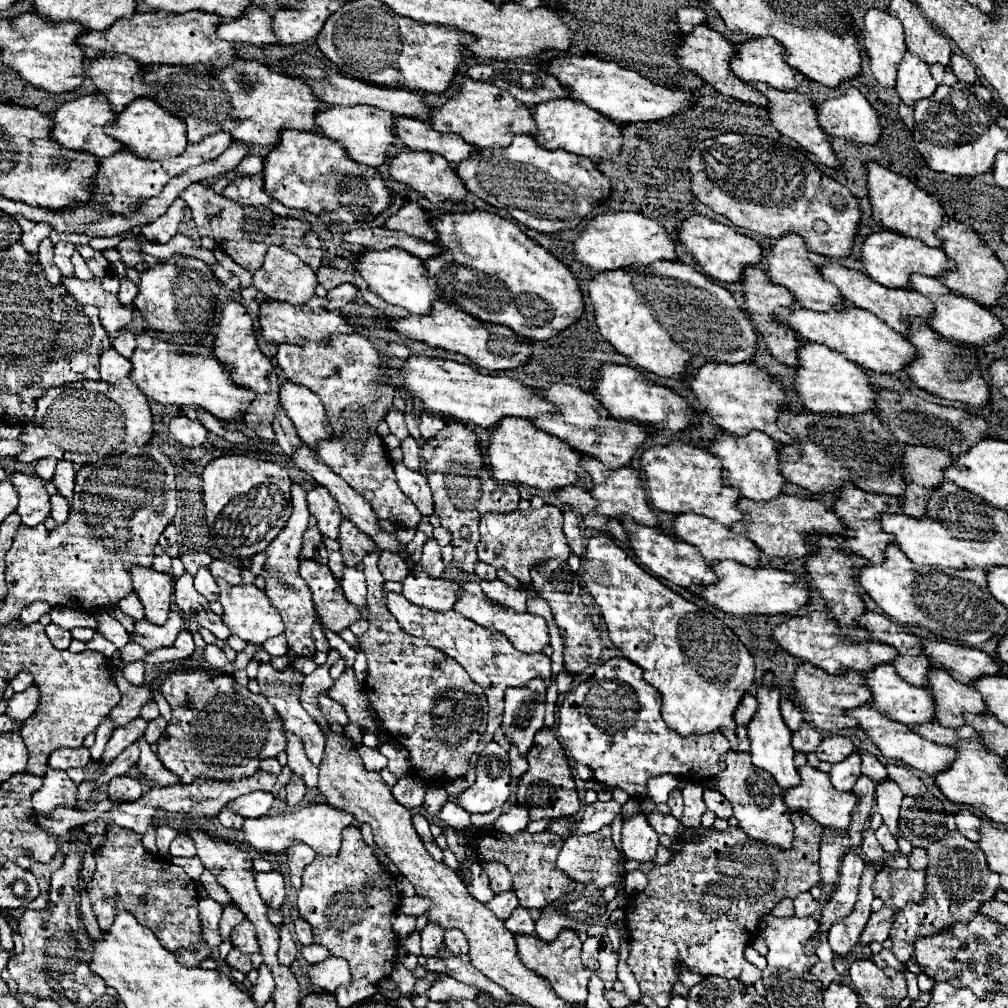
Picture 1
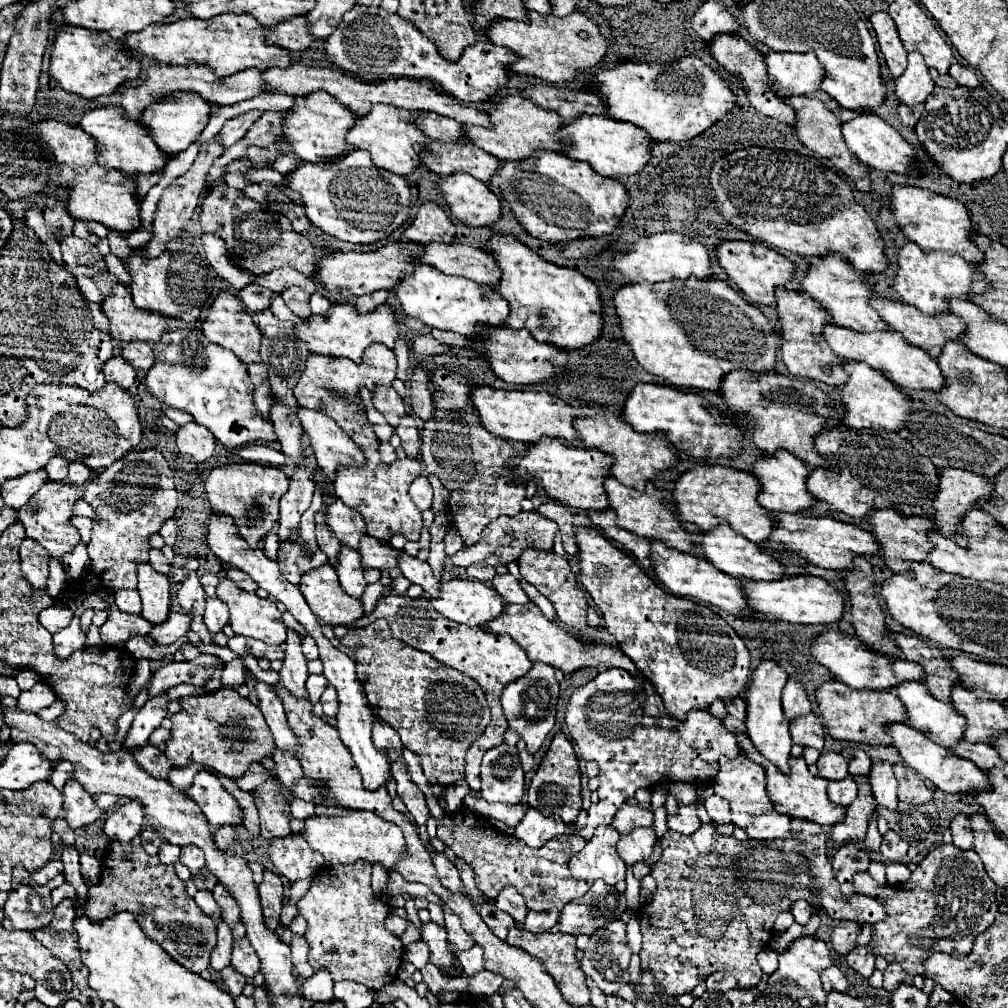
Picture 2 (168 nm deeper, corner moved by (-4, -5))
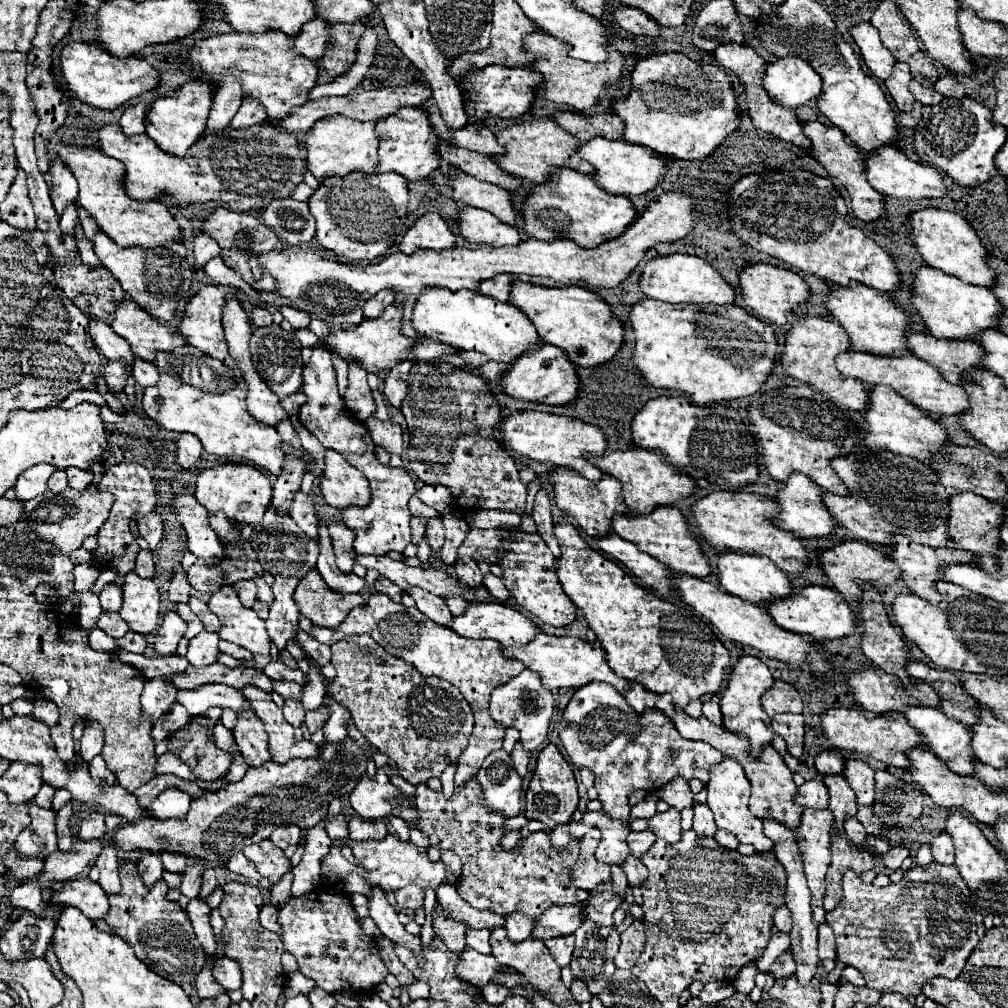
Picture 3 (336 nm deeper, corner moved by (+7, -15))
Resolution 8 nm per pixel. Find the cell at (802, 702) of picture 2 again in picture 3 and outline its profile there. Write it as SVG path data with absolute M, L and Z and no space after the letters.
M774 681L772 689L764 693L762 707L768 715L780 713L802 713L802 699L798 691L786 681Z

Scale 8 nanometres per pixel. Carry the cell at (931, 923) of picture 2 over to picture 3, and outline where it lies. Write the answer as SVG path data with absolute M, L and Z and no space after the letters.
M936 861L926 867L916 865L914 869L904 873L904 879L900 883L890 883L884 889L862 883L860 877L852 869L848 869L842 877L842 887L844 897L840 899L836 909L826 913L826 923L834 929L836 935L838 959L846 965L856 967L864 975L866 985L880 993L898 991L904 997L916 997L922 993L922 985L932 977L956 979L972 949L986 933L982 913L972 907L970 891L956 865L942 865Z

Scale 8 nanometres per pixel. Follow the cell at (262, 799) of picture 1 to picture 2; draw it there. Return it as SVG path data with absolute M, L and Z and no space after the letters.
M199 771L189 789L183 791L191 801L201 807L207 823L211 825L243 825L243 809L233 799L229 791L221 785L221 781L209 771Z

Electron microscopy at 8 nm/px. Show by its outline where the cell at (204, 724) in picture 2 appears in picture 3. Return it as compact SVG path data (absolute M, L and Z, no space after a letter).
M208 715L192 717L184 731L168 733L168 751L178 755L202 781L218 781L228 771L236 751L222 751L214 741L214 725Z

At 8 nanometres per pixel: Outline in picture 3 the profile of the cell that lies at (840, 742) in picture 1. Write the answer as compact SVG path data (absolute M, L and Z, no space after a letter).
M816 775L812 779L808 779L796 793L796 803L804 805L804 807L812 807L812 809L824 809L828 807L828 789L824 787L824 779L822 775Z

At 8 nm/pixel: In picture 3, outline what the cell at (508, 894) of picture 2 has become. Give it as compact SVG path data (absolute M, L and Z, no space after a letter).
M512 913L512 915L506 915L504 919L506 919L504 929L508 933L508 939L518 943L518 941L524 941L530 937L532 927L534 927L534 921L530 917L526 917L522 913Z

